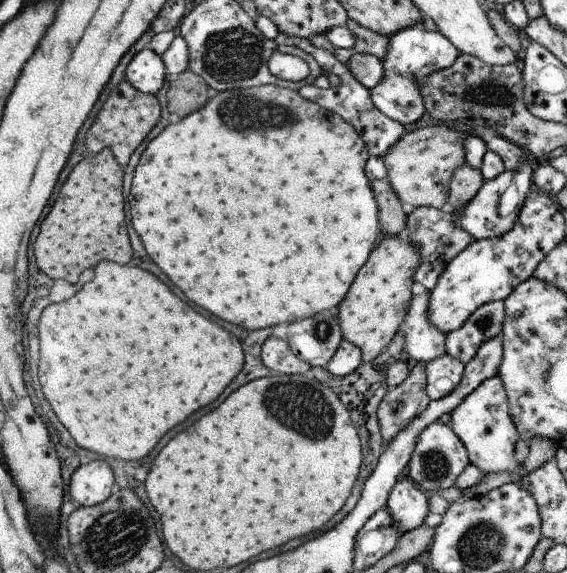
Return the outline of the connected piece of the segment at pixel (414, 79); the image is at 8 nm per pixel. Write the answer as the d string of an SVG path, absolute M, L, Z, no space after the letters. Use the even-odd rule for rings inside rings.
M423 22L414 24L403 31L388 37L388 47L382 58L384 73L381 82L371 90L373 104L386 116L395 122L413 124L425 112L423 97L420 90L425 79L434 72L453 66L460 56L460 51L442 33L427 31Z

